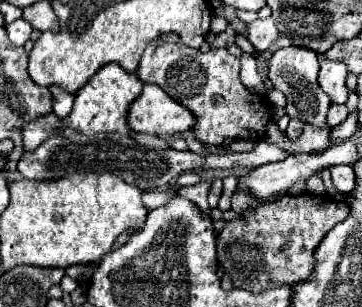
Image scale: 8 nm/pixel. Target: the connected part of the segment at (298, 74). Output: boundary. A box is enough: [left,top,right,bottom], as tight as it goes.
[269,46,331,126]

